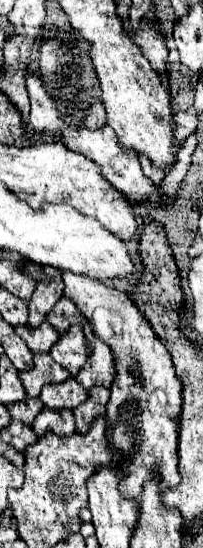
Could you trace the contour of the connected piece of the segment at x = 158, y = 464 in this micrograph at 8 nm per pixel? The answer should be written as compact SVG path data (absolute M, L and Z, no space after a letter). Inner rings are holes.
M62 271L64 297L70 299L94 327L94 335L110 345L116 363L116 381L106 405L106 419L112 425L114 447L128 457L120 483L122 495L138 501L142 487L154 475L160 475L160 487L180 483L178 473L178 413L182 409L182 381L176 377L170 353L152 331L148 319L138 311L136 303L124 291L106 287L86 275ZM130 363L140 365L140 377L132 377L126 369Z

